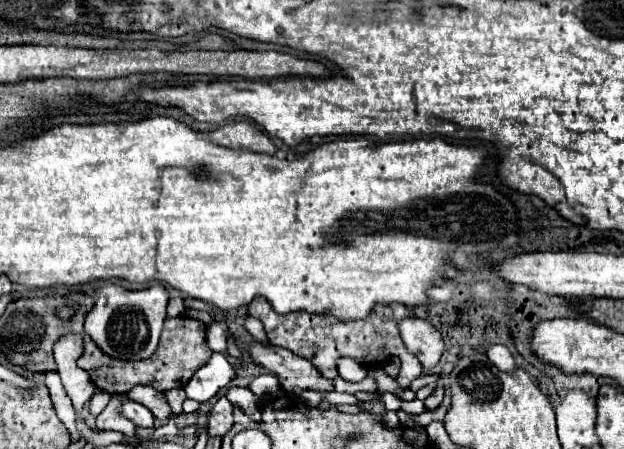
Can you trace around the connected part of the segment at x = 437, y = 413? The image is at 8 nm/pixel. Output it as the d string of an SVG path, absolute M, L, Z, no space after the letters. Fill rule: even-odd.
M446 388L446 394L444 394L444 402L442 402L442 406L439 406L434 411L426 411L421 415L411 415L414 422L418 425L426 427L428 424L433 422L434 420L444 420L444 414L446 414L446 410L448 410L448 388Z

